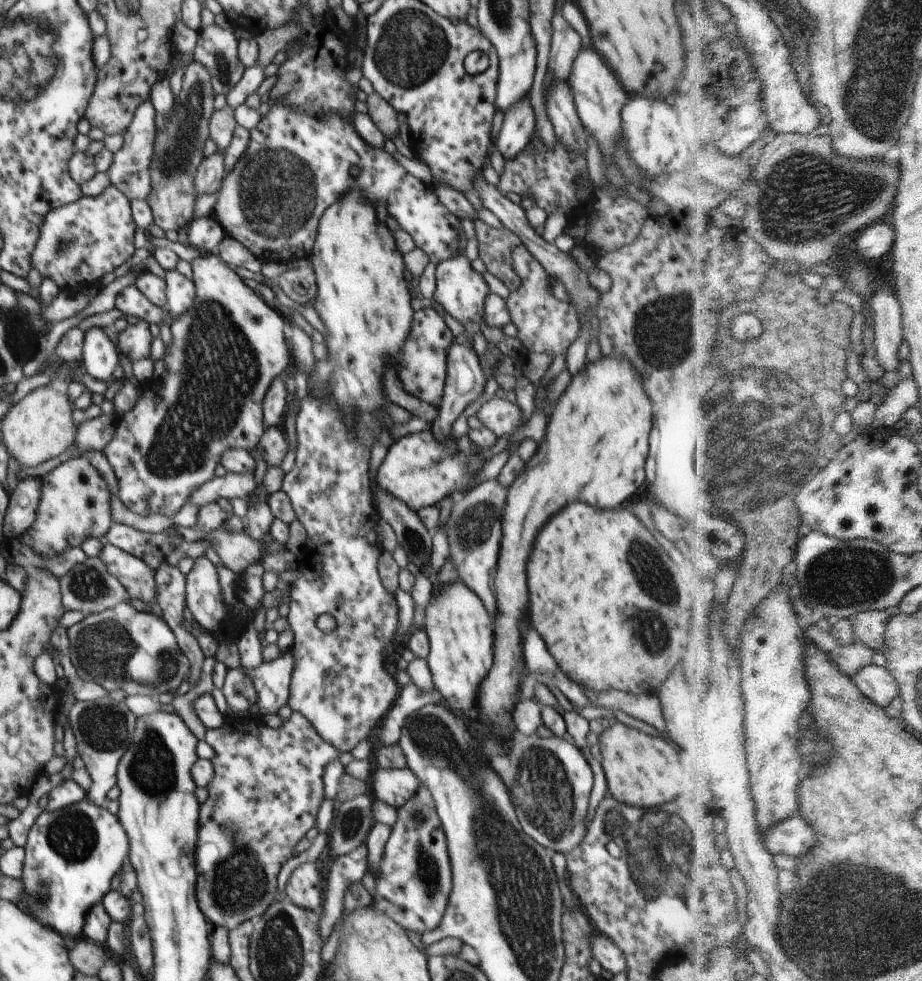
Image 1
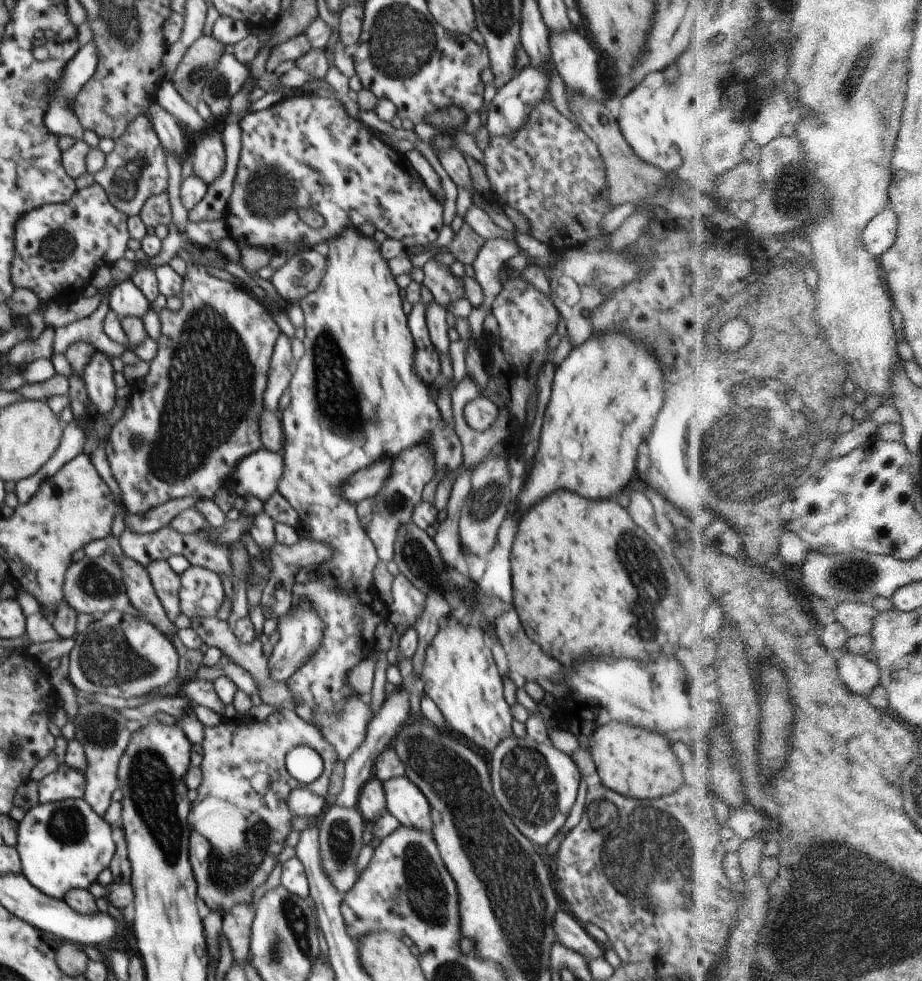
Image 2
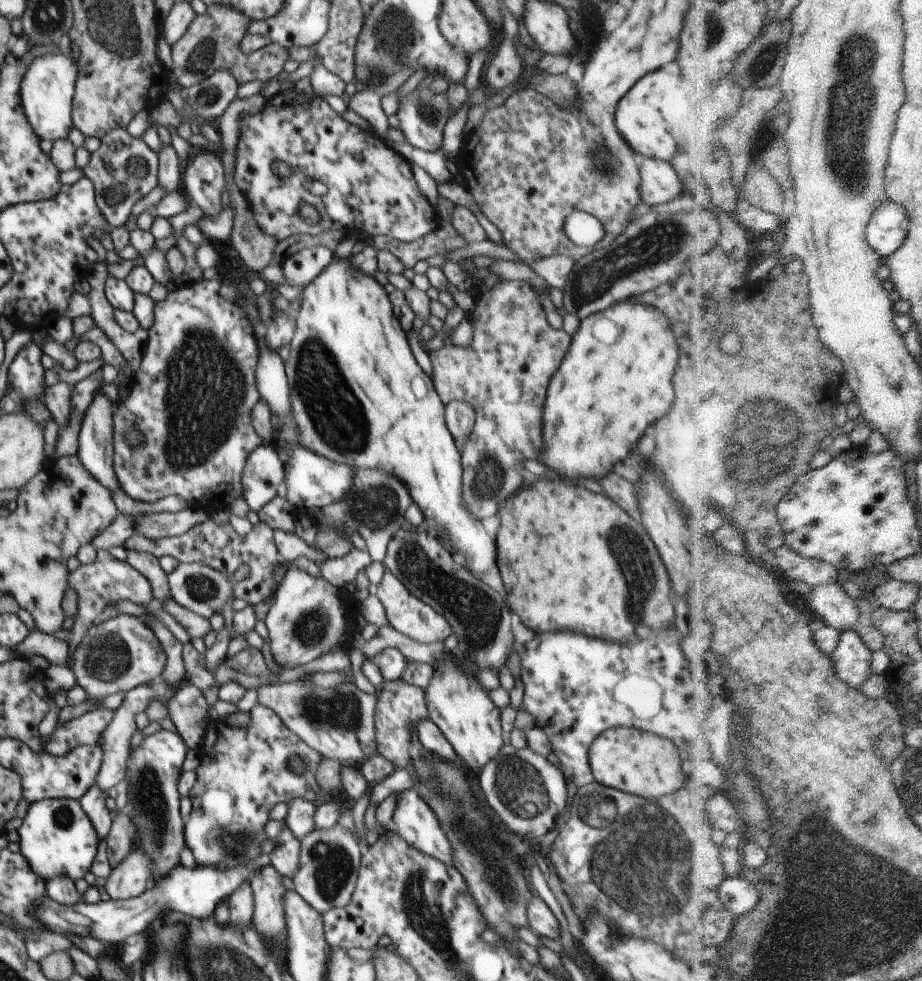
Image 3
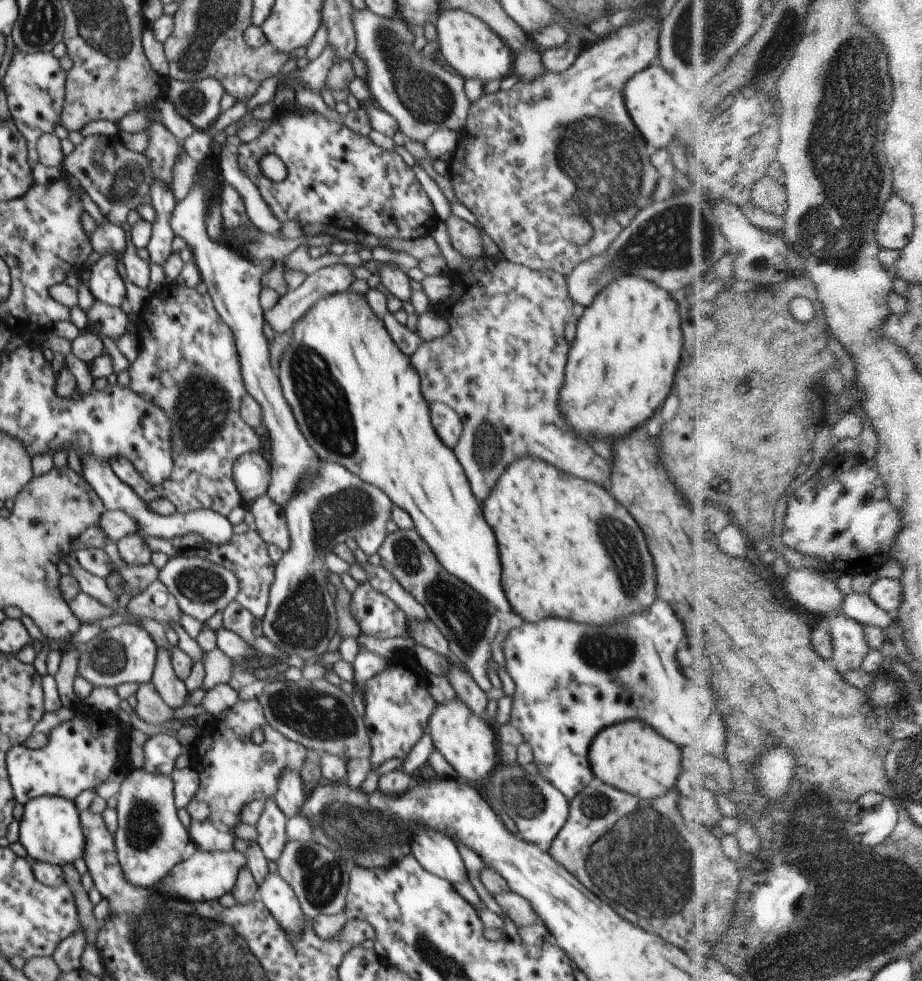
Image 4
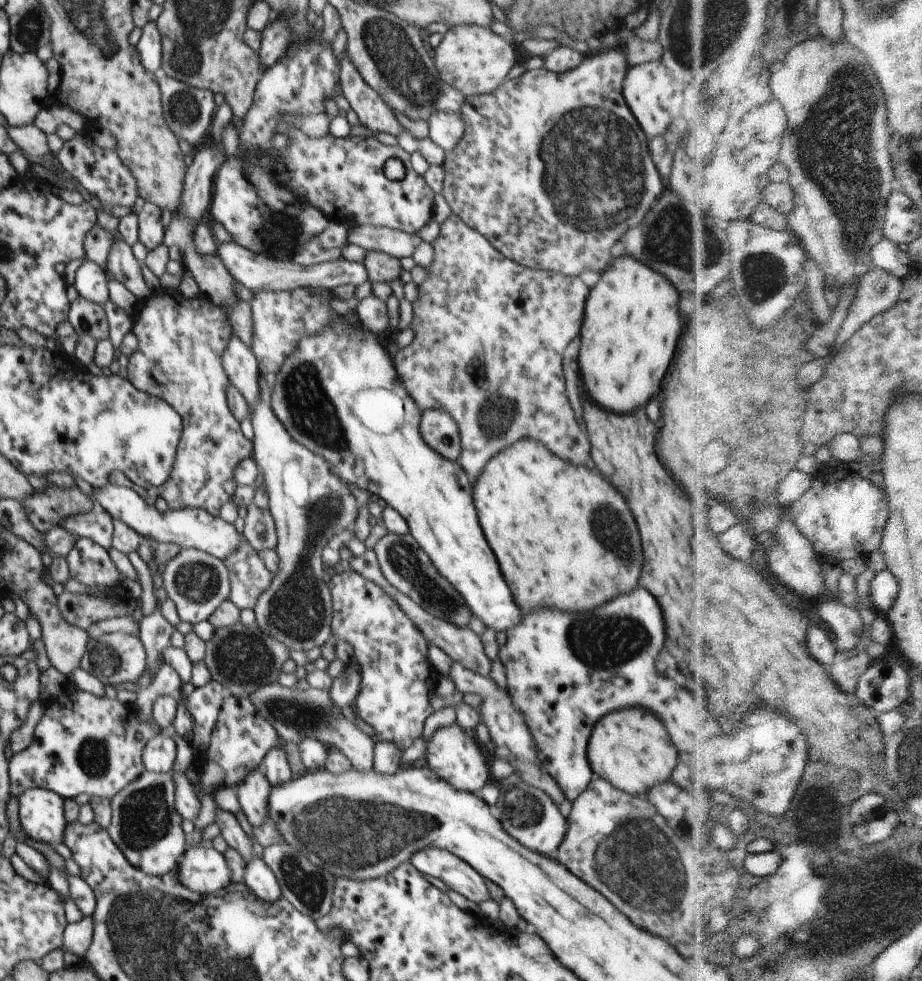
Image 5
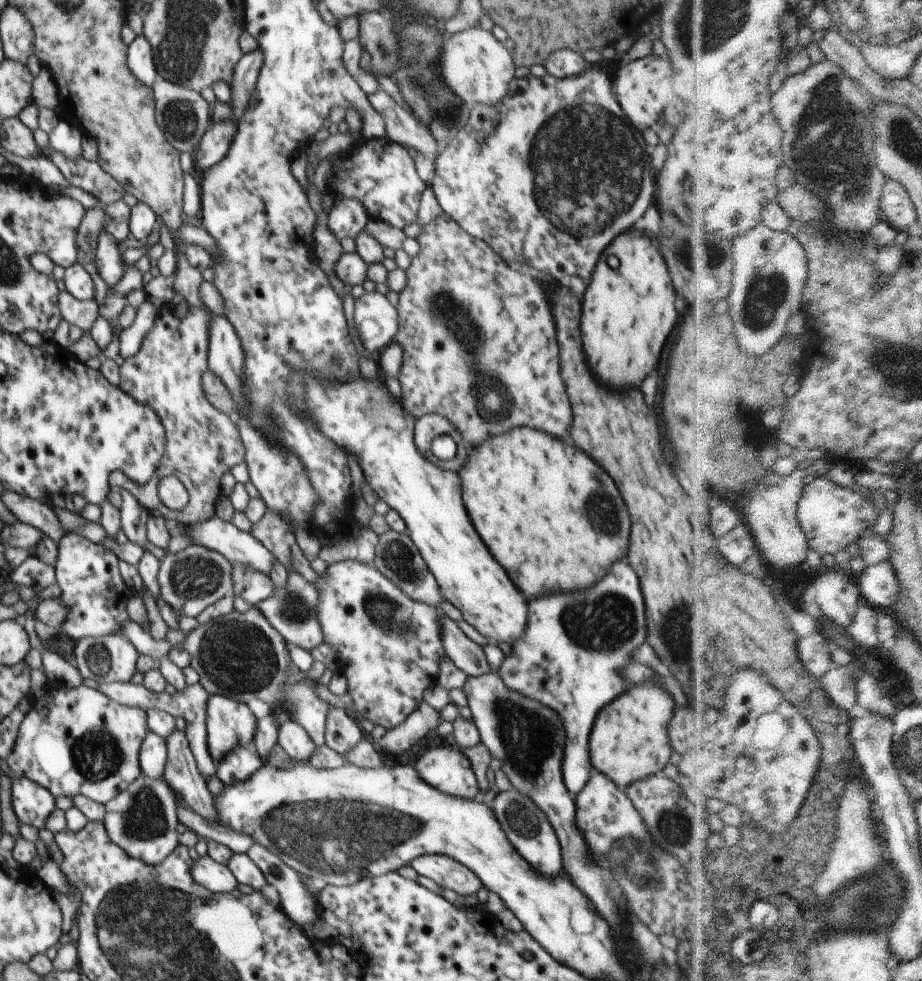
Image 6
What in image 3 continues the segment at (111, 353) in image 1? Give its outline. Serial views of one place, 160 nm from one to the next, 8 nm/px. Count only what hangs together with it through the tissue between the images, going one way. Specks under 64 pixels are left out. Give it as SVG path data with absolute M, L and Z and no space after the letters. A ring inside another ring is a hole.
M98 392L94 396L94 400L88 409L84 418L80 432L78 432L78 453L77 456L82 462L82 466L88 470L88 474L96 481L100 482L100 486L104 486L112 496L116 490L120 490L120 484L116 480L116 474L113 468L113 412L115 404L110 402L104 392Z

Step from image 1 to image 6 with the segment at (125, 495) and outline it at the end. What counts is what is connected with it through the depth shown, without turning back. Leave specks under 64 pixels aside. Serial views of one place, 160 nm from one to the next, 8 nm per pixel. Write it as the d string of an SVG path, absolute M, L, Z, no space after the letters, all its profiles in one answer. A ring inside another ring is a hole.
M169 306L162 307L140 350L135 356L121 360L119 368L118 388L126 396L132 396L134 402L150 406L158 414L166 430L166 446L158 470L146 484L138 484L124 472L114 470L109 486L112 490L128 490L142 508L154 513L158 510L165 520L176 520L186 526L215 517L215 508L222 498L220 478L244 461L237 426L208 402L202 387L202 374L209 370L208 332L212 314L205 306L189 306L186 316L180 318ZM168 476L176 476L188 492L188 504L183 510L169 510L158 497L158 484Z

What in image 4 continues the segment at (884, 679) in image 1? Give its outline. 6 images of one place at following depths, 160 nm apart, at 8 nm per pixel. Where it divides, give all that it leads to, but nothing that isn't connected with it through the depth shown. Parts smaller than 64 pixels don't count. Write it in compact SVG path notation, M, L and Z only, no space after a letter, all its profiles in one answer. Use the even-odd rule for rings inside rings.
M840 614L829 618L835 640L835 656L837 669L845 675L862 668L864 660L872 652L867 641L867 625Z

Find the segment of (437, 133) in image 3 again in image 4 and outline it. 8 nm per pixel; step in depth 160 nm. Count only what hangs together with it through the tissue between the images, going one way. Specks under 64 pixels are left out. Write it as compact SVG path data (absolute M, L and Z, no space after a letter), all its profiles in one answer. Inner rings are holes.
M368 8L354 10L351 15L357 42L355 52L368 67L369 90L376 102L396 119L406 139L423 143L440 129L462 133L472 103L464 90L464 78L416 53L414 34L400 19L378 16Z

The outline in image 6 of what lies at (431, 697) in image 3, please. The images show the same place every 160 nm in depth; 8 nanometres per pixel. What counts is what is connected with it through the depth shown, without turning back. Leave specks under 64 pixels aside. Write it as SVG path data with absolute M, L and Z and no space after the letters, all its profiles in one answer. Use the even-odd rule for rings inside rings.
M436 746L425 754L418 753L414 770L429 786L448 796L474 800L478 797L479 787L470 760L466 758L459 747Z

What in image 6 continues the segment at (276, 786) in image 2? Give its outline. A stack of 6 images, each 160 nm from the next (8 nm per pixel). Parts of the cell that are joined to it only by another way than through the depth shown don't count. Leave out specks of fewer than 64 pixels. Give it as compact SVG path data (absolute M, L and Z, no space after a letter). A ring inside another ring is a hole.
M211 695L206 702L206 740L213 761L224 760L236 746L251 746L257 720L246 704Z

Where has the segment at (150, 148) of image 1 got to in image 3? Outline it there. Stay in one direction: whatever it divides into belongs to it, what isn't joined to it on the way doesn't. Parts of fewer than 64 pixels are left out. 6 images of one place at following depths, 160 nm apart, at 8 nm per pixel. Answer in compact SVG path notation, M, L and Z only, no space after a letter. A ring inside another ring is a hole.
M124 128L110 130L100 139L100 148L92 152L82 171L94 186L96 206L110 228L123 226L134 205L158 185L159 154L150 150L141 138L132 138Z

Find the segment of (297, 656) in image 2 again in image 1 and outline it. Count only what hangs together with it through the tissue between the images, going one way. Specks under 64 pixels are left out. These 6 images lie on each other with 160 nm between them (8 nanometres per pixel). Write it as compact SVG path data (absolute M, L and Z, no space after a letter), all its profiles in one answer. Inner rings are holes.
M287 650L272 662L263 662L255 669L240 667L253 680L257 690L259 720L268 714L277 714L278 710L287 704L293 666L293 652Z

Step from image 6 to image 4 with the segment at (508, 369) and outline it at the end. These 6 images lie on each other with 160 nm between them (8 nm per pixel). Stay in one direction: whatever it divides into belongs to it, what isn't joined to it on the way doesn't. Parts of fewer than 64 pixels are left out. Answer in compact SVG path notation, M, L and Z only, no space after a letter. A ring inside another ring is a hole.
M453 214L447 218L445 224L447 225L450 244L466 258L475 258L476 260L472 267L472 273L450 272L448 274L451 280L451 295L448 300L440 302L440 306L436 305L433 307L437 314L444 317L451 326L448 334L436 340L422 341L421 345L413 352L412 356L410 356L410 362L412 362L413 368L416 369L420 377L423 397L429 403L444 403L448 405L450 408L453 408L460 417L463 424L463 433L461 434L460 440L458 440L456 446L453 448L453 451L456 452L456 458L458 458L460 464L462 464L462 468L464 468L464 472L466 472L466 476L468 476L468 480L470 480L472 492L476 494L478 502L484 502L484 500L488 498L488 494L492 492L492 486L496 484L496 480L500 478L500 474L504 474L504 470L506 470L510 464L516 459L528 455L534 458L540 458L540 460L544 460L544 462L556 466L558 470L570 472L570 474L574 474L574 476L578 476L578 478L592 480L592 482L596 482L598 486L608 484L608 482L610 482L610 474L612 474L612 466L610 466L606 460L598 458L598 454L596 454L584 440L576 438L576 436L570 432L570 428L566 426L566 422L562 420L562 416L560 416L560 411L558 410L559 392L564 382L567 354L570 348L564 337L564 326L566 322L568 322L572 314L572 308L574 308L575 305L575 302L568 294L566 277L550 269L541 271L528 268L524 265L517 265L515 262L510 262L500 254L498 256L491 256L492 258L488 260L488 258L486 258L488 256L484 254L482 249L482 238L476 226Z

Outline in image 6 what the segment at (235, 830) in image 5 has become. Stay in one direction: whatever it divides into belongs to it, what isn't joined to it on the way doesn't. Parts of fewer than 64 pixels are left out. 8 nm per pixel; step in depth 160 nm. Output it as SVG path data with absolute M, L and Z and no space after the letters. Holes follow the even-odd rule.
M175 729L167 737L166 746L168 760L162 774L164 782L172 788L179 803L217 824L218 814L213 795L208 791L207 782L198 769L185 732Z

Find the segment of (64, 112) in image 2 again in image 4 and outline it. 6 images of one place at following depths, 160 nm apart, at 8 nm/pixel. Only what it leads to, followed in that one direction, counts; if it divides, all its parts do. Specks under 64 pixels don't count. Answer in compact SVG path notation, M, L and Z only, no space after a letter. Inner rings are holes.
M15 50L4 79L4 87L10 118L28 144L36 144L43 134L53 133L54 128L61 124L66 79L67 71L62 69L60 61L52 53L26 54Z

